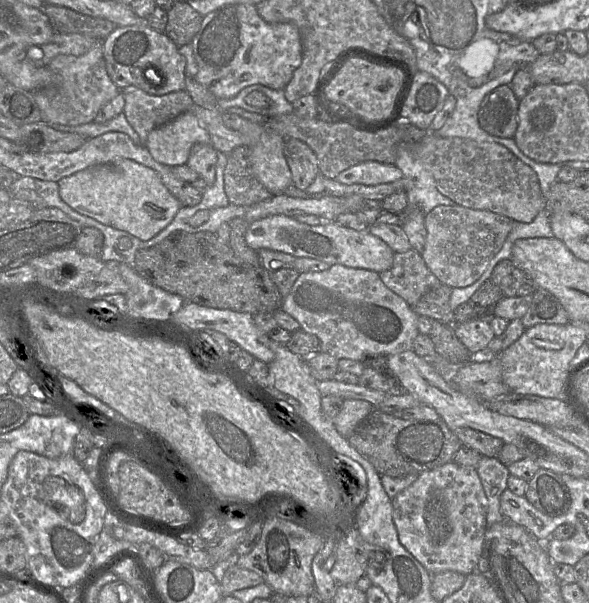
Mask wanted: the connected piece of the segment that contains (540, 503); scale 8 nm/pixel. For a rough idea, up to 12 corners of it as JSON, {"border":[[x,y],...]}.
{"border":[[540,468],[526,499],[549,516],[570,508],[561,475]]}

